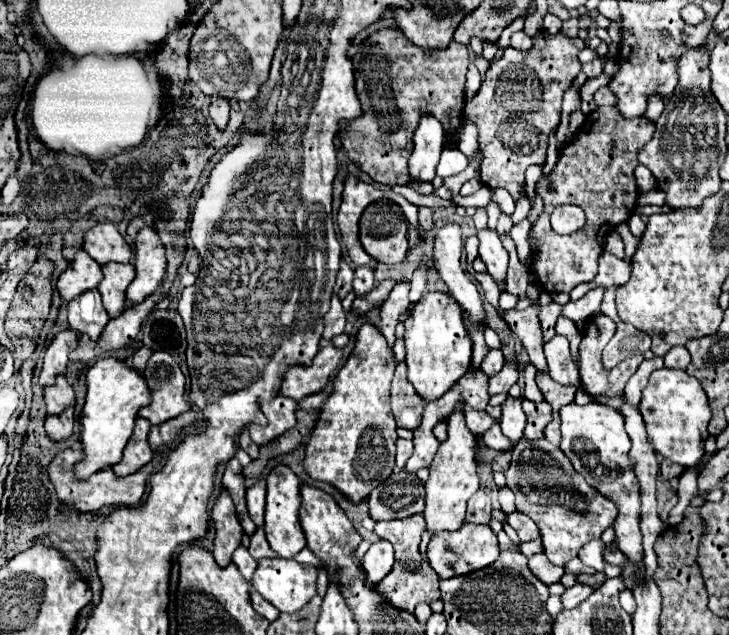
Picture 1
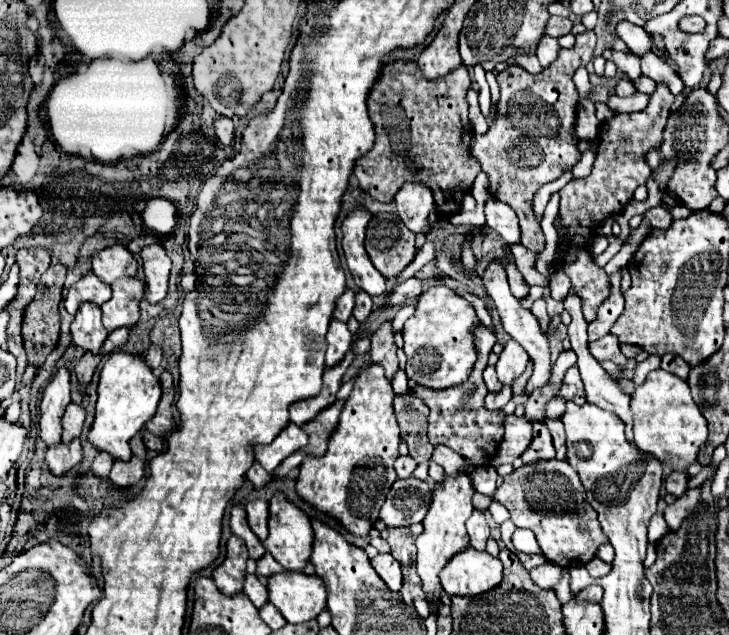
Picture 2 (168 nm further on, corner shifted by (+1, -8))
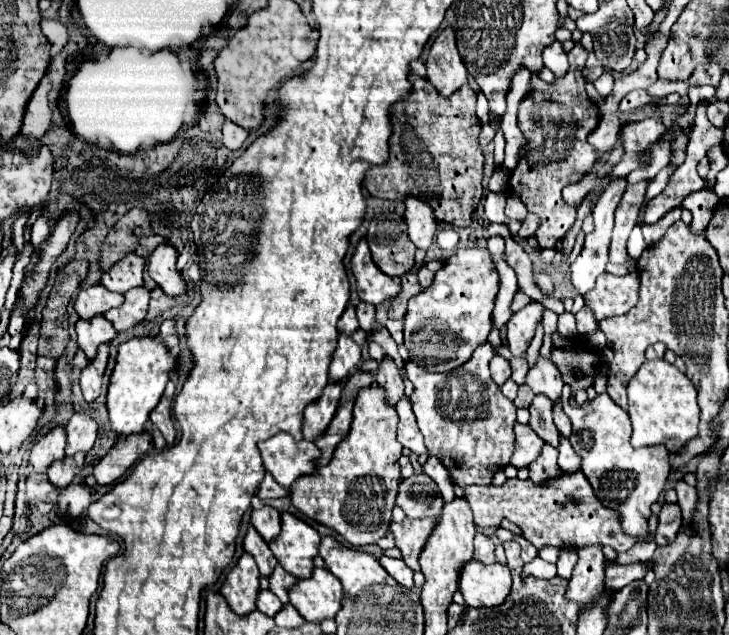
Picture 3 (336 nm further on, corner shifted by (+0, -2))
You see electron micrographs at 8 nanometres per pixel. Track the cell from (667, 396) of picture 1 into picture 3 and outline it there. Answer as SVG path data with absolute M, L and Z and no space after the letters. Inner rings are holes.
M647 360L641 364L637 374L627 384L629 394L629 418L633 422L631 444L639 446L655 446L663 444L671 454L681 450L689 438L697 436L699 424L699 406L697 406L697 390L693 382L673 364L665 360Z

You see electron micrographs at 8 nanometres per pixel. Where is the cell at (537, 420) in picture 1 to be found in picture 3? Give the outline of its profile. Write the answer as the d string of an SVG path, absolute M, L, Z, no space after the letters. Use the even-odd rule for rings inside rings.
M543 446L541 458L529 466L529 478L541 486L551 478L557 478L557 474L561 474L557 466L557 450L553 450L553 446Z

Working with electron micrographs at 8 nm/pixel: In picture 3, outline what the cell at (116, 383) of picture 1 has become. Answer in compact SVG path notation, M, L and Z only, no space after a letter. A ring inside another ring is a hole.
M151 336L131 338L119 346L117 364L111 374L111 384L107 392L109 418L117 434L129 436L143 432L143 426L149 420L149 412L157 406L169 382L169 372L177 368L177 362L179 360L171 354L171 350L165 344Z

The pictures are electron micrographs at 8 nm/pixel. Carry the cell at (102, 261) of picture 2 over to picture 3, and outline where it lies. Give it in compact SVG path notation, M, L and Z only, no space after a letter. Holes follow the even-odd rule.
M127 254L111 270L103 272L101 284L111 292L125 294L131 288L143 286L143 268L145 268L145 258L137 254Z

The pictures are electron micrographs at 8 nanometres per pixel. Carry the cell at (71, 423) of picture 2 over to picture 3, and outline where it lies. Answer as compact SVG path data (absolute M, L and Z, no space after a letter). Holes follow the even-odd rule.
M73 414L65 430L67 430L65 456L73 456L77 452L87 454L97 440L97 422L89 414Z

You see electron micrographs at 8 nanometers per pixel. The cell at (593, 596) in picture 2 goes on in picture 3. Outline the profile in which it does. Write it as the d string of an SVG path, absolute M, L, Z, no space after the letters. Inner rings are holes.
M653 560L647 562L635 562L635 564L627 564L627 566L619 566L613 564L607 568L607 578L605 578L605 586L611 590L621 590L623 586L635 582L635 580L643 580L647 568L653 568Z

